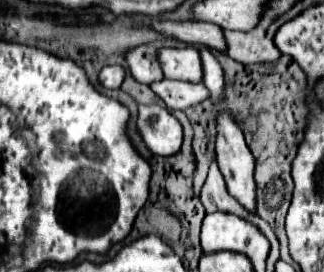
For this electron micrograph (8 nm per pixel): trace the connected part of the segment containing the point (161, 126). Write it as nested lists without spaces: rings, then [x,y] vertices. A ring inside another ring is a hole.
[[[139,105],[137,129],[155,155],[175,155],[181,149],[181,123],[161,105]]]

